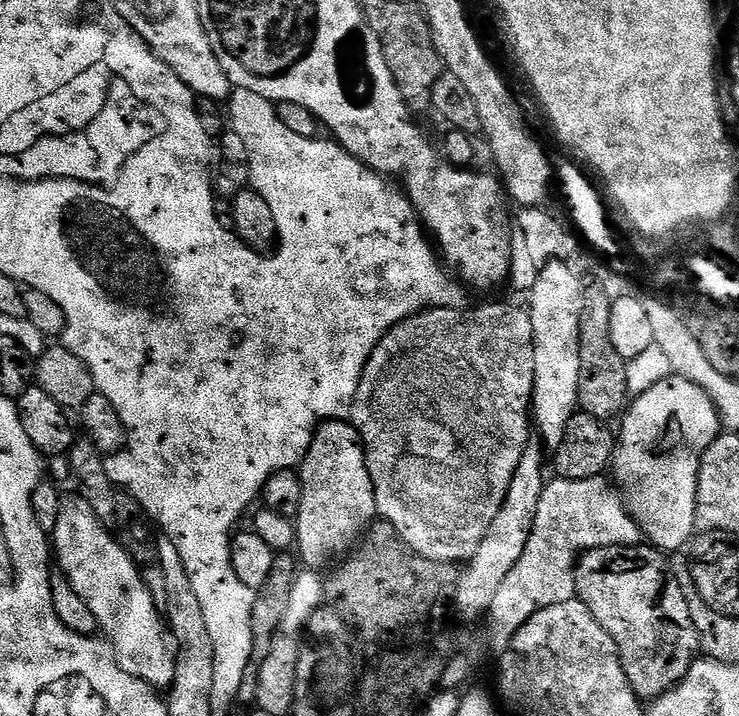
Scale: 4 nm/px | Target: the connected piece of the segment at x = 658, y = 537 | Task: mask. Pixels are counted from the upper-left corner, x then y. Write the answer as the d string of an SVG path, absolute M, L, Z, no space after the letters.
M673 374L650 386L646 394L635 397L620 422L610 472L616 475L614 484L624 497L629 514L653 548L665 554L687 549L698 532L696 495L700 489L700 460L722 432L716 404L696 381Z

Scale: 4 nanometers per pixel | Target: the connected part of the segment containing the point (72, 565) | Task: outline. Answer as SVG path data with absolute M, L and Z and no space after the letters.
M79 494L65 495L60 502L57 528L50 534L54 545L54 560L58 563L59 571L66 574L70 586L74 586L78 598L90 606L90 614L94 614L99 631L103 633L112 651L116 653L122 670L126 674L134 674L134 678L145 680L150 687L157 690L167 690L174 682L174 670L178 658L178 646L174 634L170 631L161 605L154 602L150 590L142 575L142 568L134 559L127 547L123 548L110 533L107 532L105 521L94 514L90 502L86 502Z

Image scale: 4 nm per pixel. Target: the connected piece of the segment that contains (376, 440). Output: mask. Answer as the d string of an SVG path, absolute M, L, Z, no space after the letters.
M480 304L477 308L426 308L395 324L380 339L362 370L358 390L352 399L350 422L364 444L364 457L374 486L377 513L390 526L394 526L394 530L398 530L402 539L418 554L431 560L467 562L476 553L478 542L482 542L482 534L490 530L490 522L494 522L498 510L502 510L506 490L510 490L510 478L514 478L514 470L518 470L518 462L530 443L528 428L530 432L533 390L534 326L527 307L519 308L516 304Z

